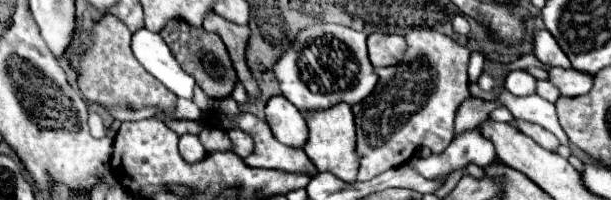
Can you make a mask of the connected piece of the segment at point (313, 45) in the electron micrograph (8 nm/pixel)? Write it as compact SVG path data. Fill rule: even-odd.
M335 23L303 27L291 41L291 47L273 65L281 93L301 113L329 109L337 103L355 105L357 101L363 101L377 83L377 75L367 57L365 39L365 33Z

